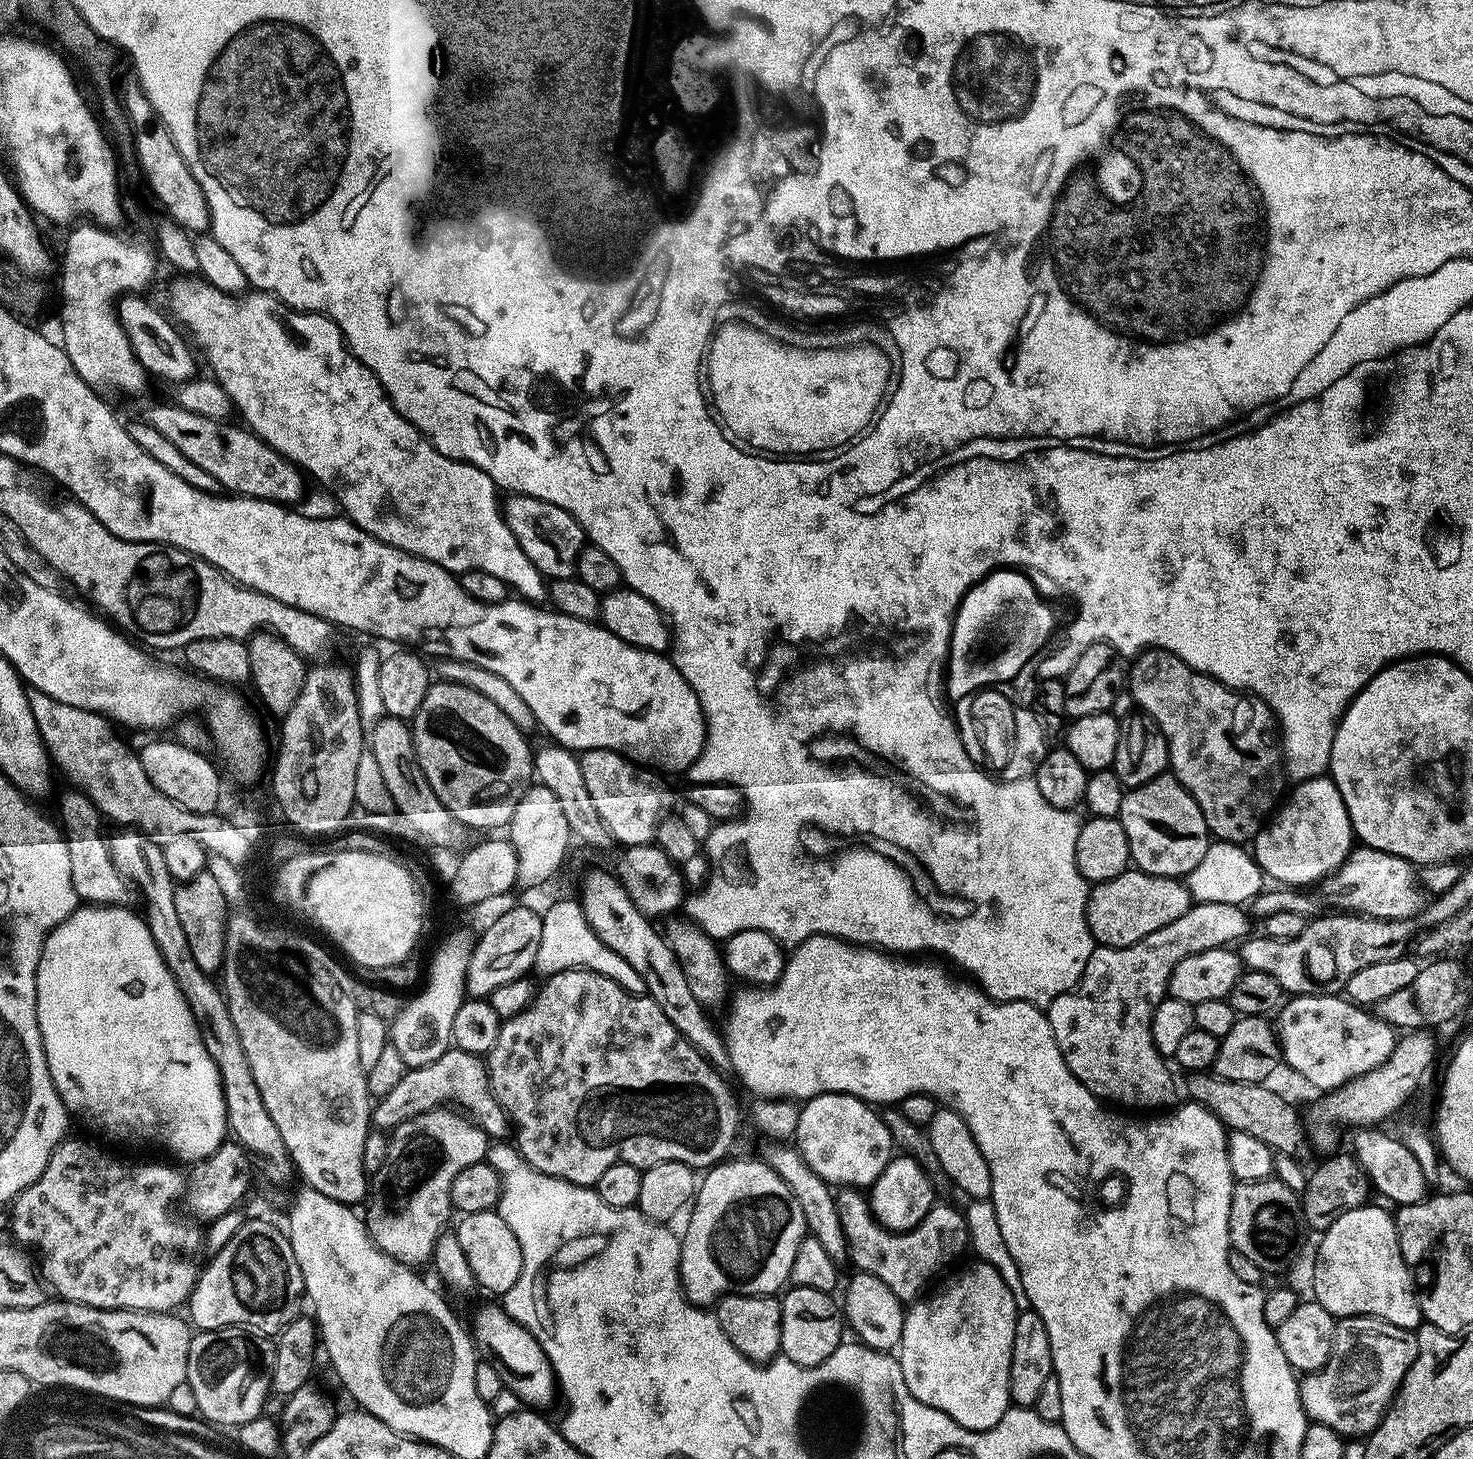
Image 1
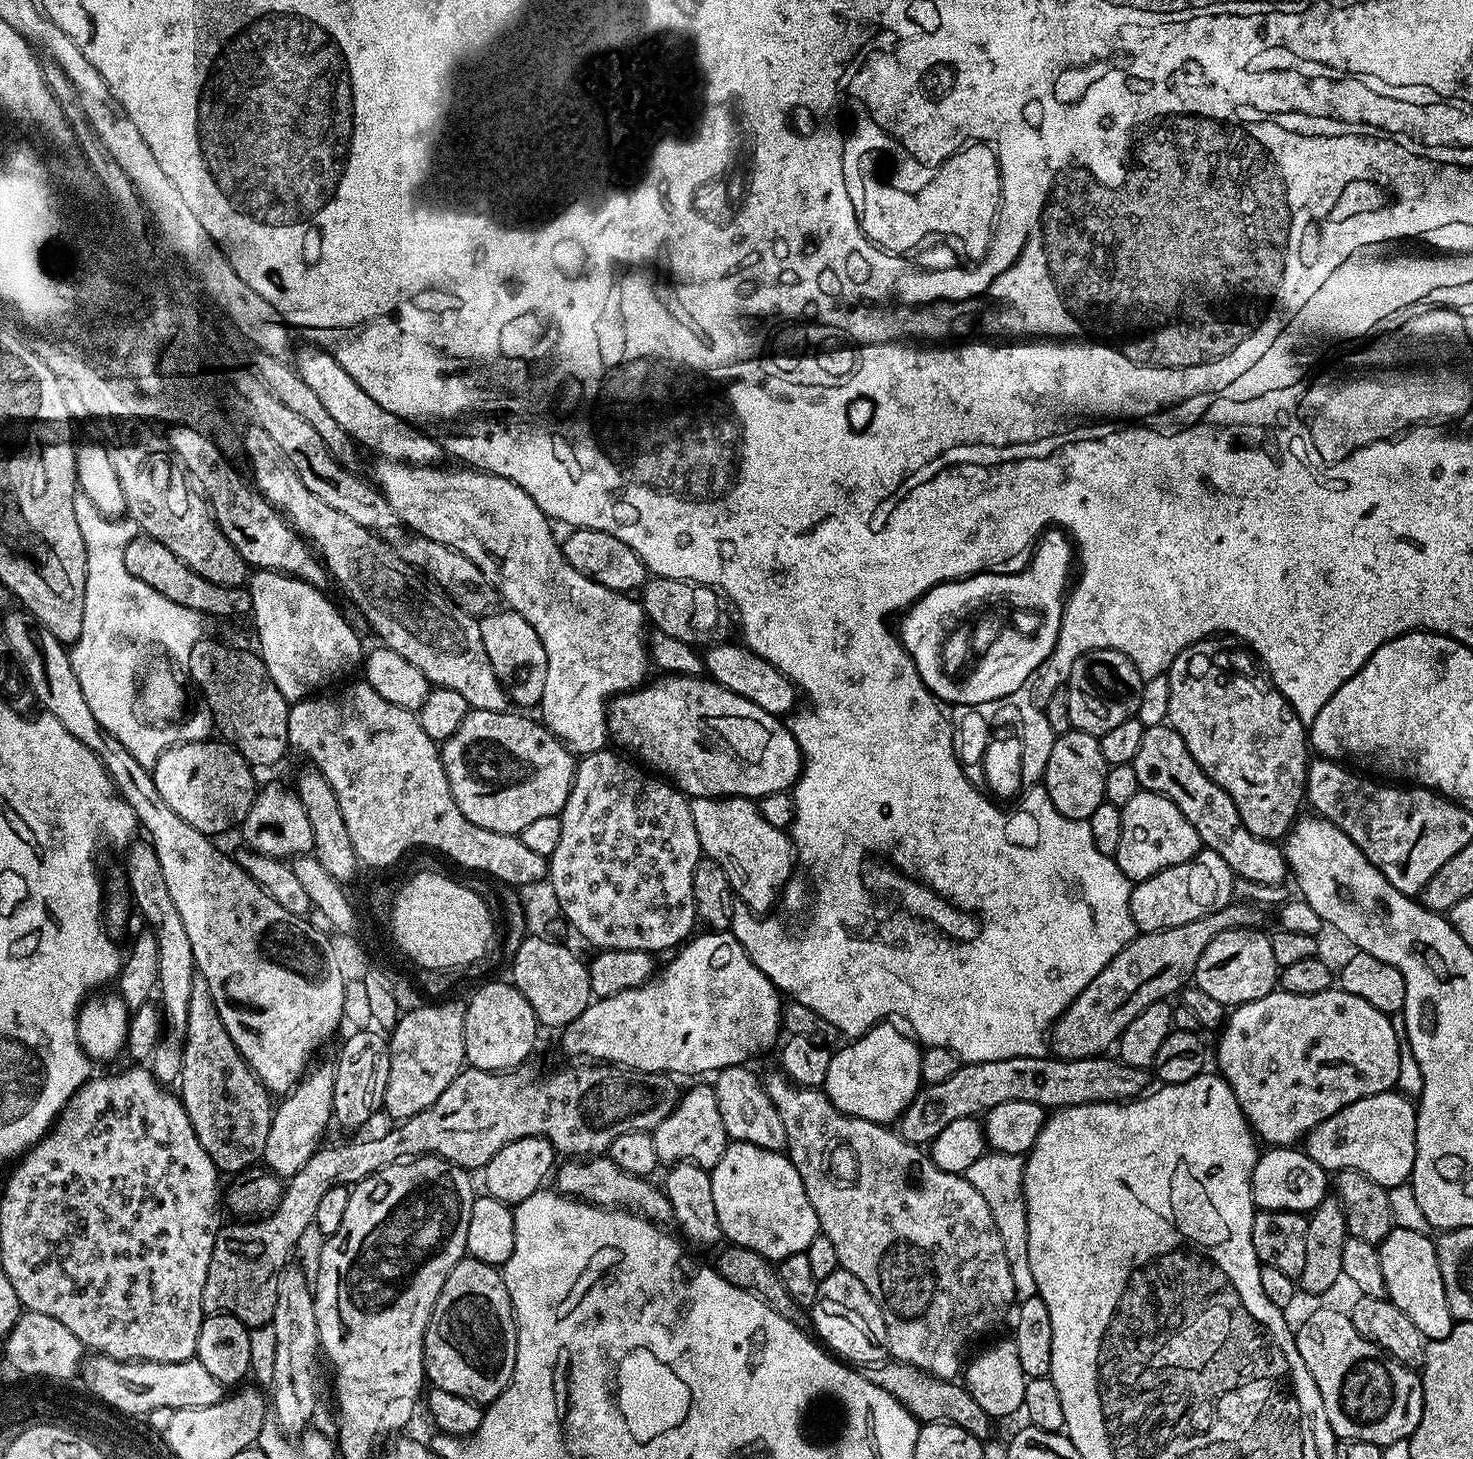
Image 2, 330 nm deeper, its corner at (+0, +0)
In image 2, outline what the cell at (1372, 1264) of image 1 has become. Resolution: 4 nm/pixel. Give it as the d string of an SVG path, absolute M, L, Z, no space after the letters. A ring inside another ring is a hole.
M1397 1228L1379 1244L1382 1278L1386 1278L1386 1296L1392 1301L1424 1336L1425 1341L1446 1338L1450 1334L1454 1317L1450 1302L1446 1302L1446 1286L1442 1282L1442 1270L1438 1266L1436 1240L1431 1235Z

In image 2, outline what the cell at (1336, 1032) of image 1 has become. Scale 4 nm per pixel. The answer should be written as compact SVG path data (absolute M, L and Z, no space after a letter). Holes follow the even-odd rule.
M1338 986L1327 988L1322 994L1310 994L1309 996L1274 990L1254 1002L1238 1004L1231 1009L1230 1015L1224 1021L1224 1027L1218 1032L1220 1041L1216 1044L1216 1064L1220 1068L1217 1069L1219 1075L1223 1076L1225 1082L1230 1086L1230 1090L1234 1090L1234 1098L1238 1098L1238 1106L1242 1106L1242 1114L1247 1118L1253 1133L1263 1143L1265 1140L1265 1145L1268 1146L1292 1146L1307 1136L1314 1126L1318 1126L1326 1118L1338 1114L1338 1110L1367 1096L1396 1088L1402 1040L1401 1037L1394 1034L1392 1021L1393 1017L1389 1013L1374 1010L1374 1006L1370 1006L1370 1002L1365 1002L1363 998L1357 998L1354 994L1346 994Z

